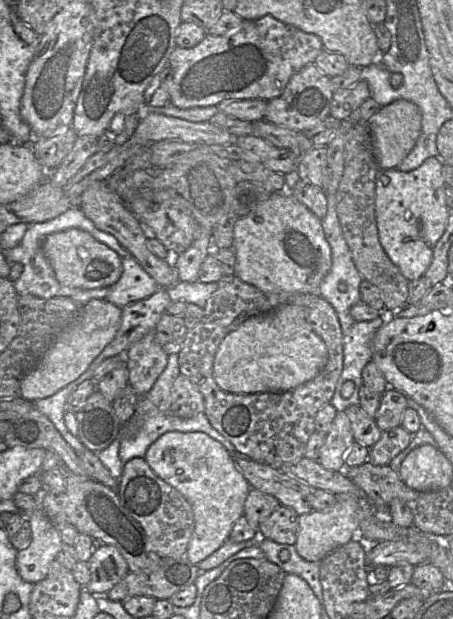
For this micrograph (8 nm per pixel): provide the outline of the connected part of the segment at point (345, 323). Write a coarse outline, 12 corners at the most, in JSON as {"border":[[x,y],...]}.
{"border":[[336,194],[321,221],[332,264],[318,294],[332,305],[346,336],[355,322],[363,278],[342,234]]}

